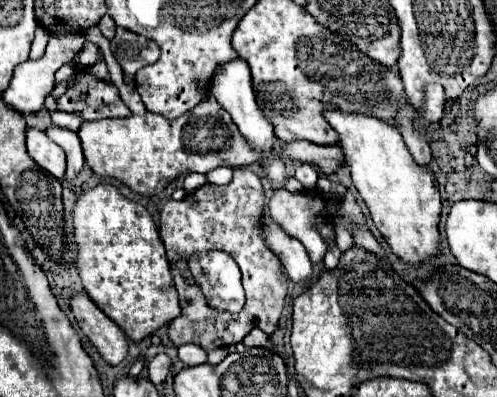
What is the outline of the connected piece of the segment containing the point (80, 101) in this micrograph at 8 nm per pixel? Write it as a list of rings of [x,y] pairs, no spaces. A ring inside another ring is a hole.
[[[87,70],[73,74],[65,94],[57,98],[57,110],[79,114],[83,120],[125,118],[131,114],[119,98],[115,84],[99,80]]]

